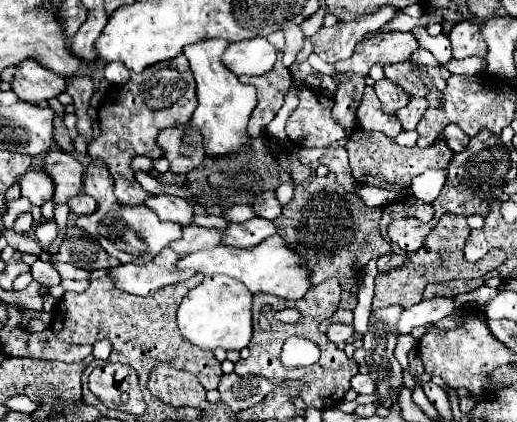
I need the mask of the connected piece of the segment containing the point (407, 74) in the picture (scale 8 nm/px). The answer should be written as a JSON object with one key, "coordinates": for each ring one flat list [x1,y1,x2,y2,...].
{"coordinates":[[399,62,385,68,385,76,401,86,407,96,427,96,427,92,435,86,443,91,451,74,445,68,429,68,429,66,413,66,409,62]]}

